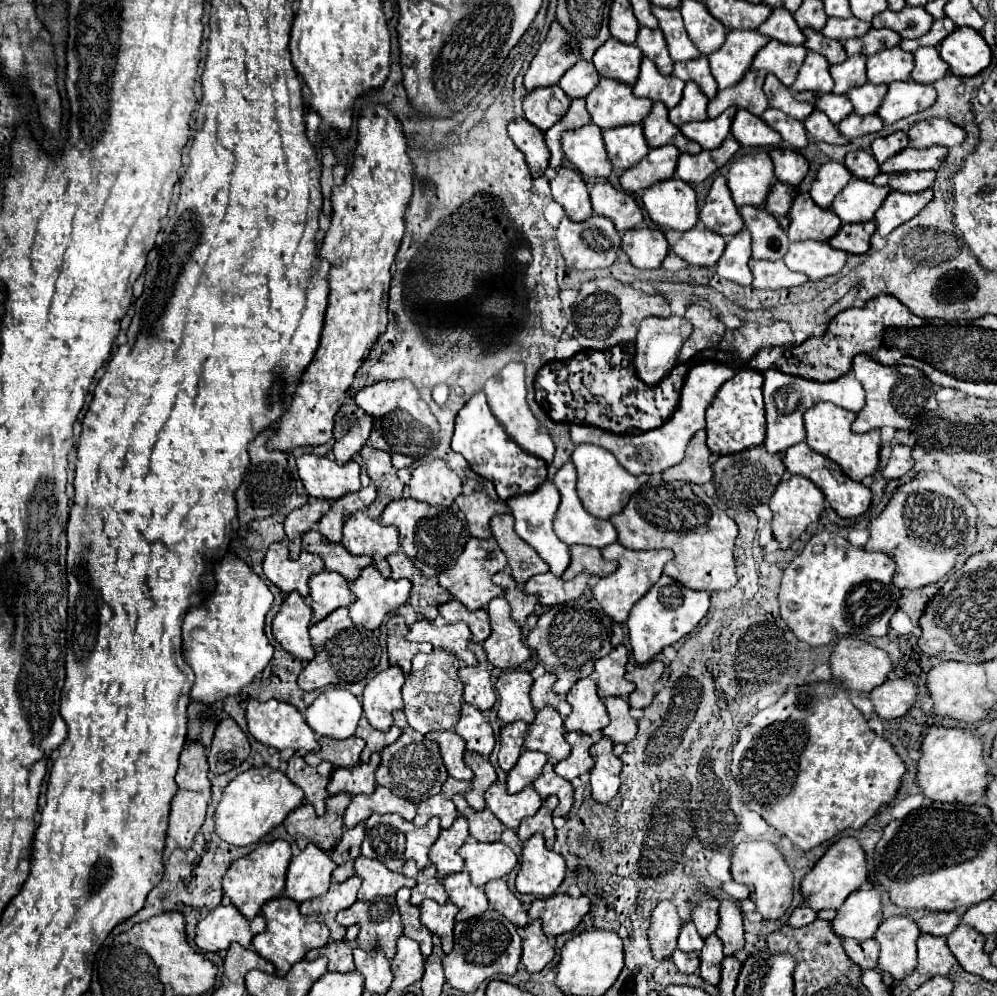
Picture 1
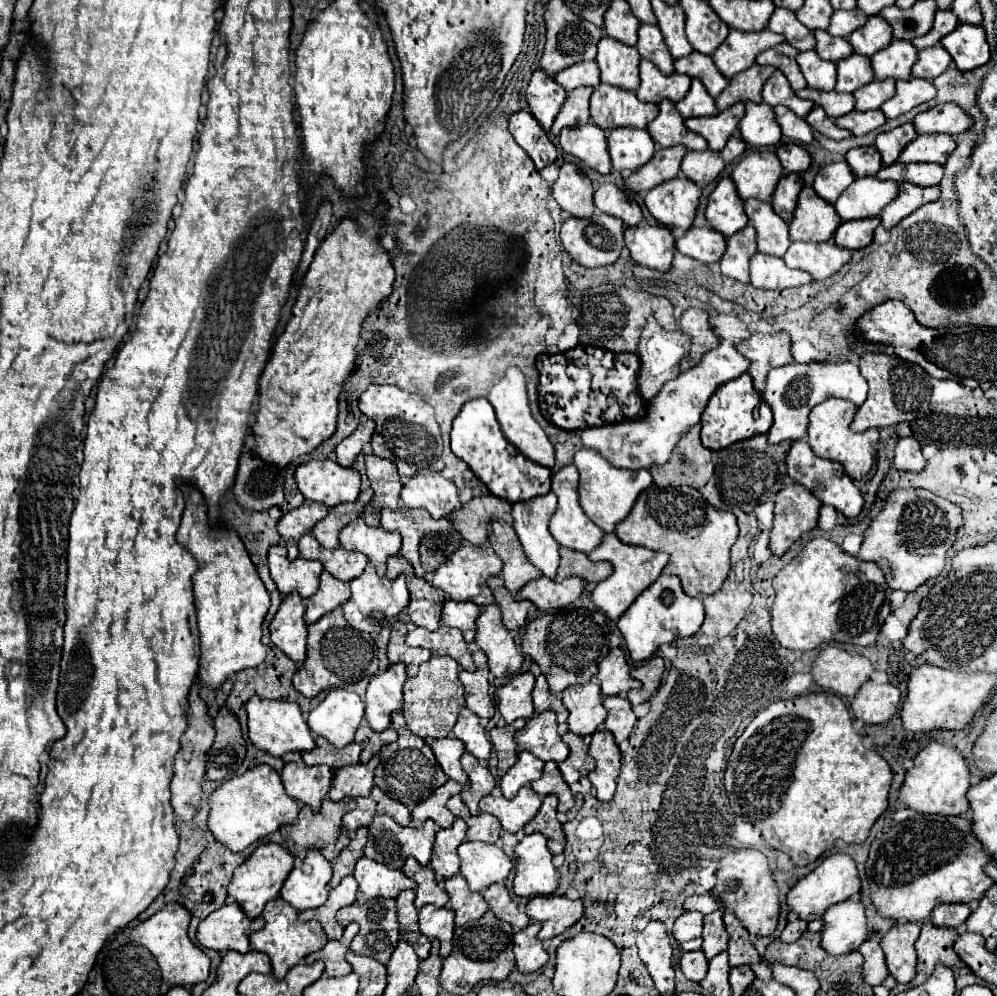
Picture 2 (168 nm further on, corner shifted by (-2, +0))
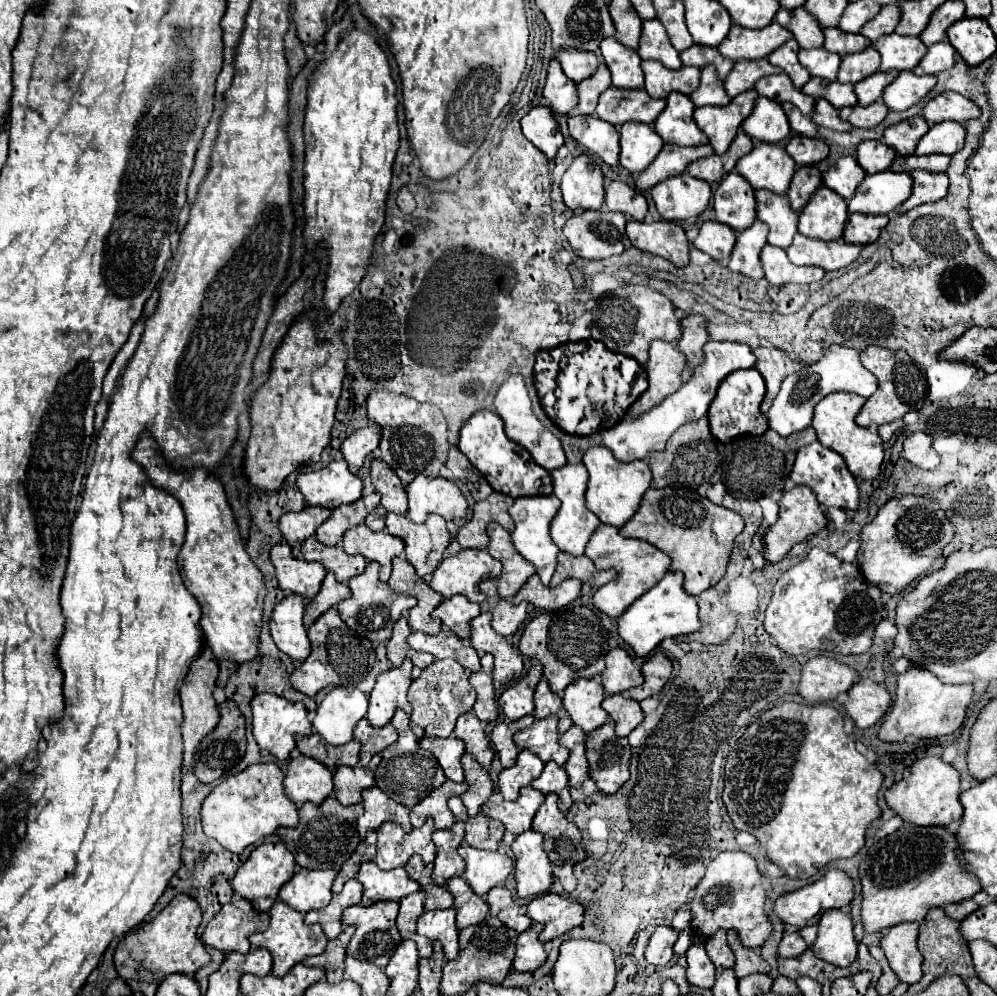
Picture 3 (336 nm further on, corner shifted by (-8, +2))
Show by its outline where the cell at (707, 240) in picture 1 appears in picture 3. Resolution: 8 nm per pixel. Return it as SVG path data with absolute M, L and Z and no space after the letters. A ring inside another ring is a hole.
M708 220L702 224L700 234L692 242L692 246L720 262L720 260L730 258L734 242L736 242L736 232L732 228L716 222L716 220Z

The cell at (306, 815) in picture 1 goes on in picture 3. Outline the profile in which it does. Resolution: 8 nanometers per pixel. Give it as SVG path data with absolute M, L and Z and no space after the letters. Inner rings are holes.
M328 796L322 804L312 804L312 802L302 804L302 808L298 810L300 814L298 826L296 828L278 828L276 834L290 848L298 866L332 868L334 872L338 872L360 842L360 836L356 832L356 818L360 816L360 812L362 812L362 804L342 806L336 798Z

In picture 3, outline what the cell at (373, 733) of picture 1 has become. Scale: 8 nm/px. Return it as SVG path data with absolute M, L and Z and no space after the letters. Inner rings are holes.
M362 718L358 724L356 724L356 732L354 732L354 738L358 742L362 742L362 750L360 750L360 764L362 766L368 766L370 758L374 754L380 754L386 746L394 744L398 740L398 732L392 724L386 724L382 728L372 728L368 724L366 718Z

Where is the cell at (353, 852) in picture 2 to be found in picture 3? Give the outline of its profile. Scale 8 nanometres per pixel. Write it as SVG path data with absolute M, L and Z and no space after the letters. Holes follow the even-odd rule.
M356 850L346 862L344 862L344 866L340 868L340 872L338 872L338 876L336 876L336 880L334 880L334 886L332 886L332 892L336 890L336 894L342 890L342 886L344 886L344 882L346 880L350 880L350 878L356 878L356 874L358 874L358 868L360 868L360 864L366 860L366 856L360 852L360 850Z

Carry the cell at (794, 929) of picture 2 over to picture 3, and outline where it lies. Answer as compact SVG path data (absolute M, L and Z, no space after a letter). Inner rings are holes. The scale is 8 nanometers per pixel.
M794 930L794 932L784 934L784 938L782 938L780 946L778 946L778 954L784 956L784 958L792 958L792 956L798 956L800 952L804 952L806 946L808 946L808 944L806 944L804 938L800 936L800 932Z

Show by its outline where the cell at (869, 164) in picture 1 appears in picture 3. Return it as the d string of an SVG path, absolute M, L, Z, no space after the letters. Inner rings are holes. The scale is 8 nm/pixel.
M864 140L858 146L856 160L864 168L866 174L876 174L876 172L888 170L894 156L896 156L896 152L892 148L888 148L886 144L882 144L878 140Z

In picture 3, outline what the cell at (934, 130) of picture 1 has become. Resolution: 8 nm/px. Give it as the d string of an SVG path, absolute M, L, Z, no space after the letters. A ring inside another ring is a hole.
M942 92L924 106L922 116L930 126L938 124L938 122L946 122L946 120L964 124L964 122L968 122L972 118L978 118L980 108L972 100L968 100L968 98L960 96L960 94Z

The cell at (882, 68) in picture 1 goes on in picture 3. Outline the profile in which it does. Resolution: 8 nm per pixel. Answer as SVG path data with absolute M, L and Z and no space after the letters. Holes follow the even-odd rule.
M888 34L874 46L882 56L880 70L914 70L926 54L926 46L916 36Z

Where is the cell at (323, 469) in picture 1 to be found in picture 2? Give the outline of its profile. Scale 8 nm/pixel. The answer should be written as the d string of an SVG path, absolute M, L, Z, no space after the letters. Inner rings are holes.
M310 460L296 468L296 486L310 502L320 502L328 508L342 502L354 502L360 494L360 474L354 468L344 468L332 460Z

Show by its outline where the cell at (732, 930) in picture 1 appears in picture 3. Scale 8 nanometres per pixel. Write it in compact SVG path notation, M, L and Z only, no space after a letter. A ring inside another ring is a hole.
M730 930L728 932L728 944L736 956L736 964L734 964L734 974L738 978L742 976L748 976L748 974L754 974L754 972L764 972L768 974L770 972L770 966L768 962L760 956L760 950L758 948L746 948L738 936L736 930Z

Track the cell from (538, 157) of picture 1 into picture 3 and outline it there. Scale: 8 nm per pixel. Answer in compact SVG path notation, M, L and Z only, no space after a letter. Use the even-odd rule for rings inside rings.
M534 106L528 110L522 118L522 132L548 160L552 160L564 144L564 136L554 120L554 114L546 106Z

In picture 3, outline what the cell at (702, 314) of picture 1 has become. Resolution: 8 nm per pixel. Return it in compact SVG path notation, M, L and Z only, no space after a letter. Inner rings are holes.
M690 314L682 318L682 338L678 342L680 352L686 354L688 364L682 372L682 380L686 382L694 368L704 362L704 344L710 340L706 330L706 318L702 314Z

